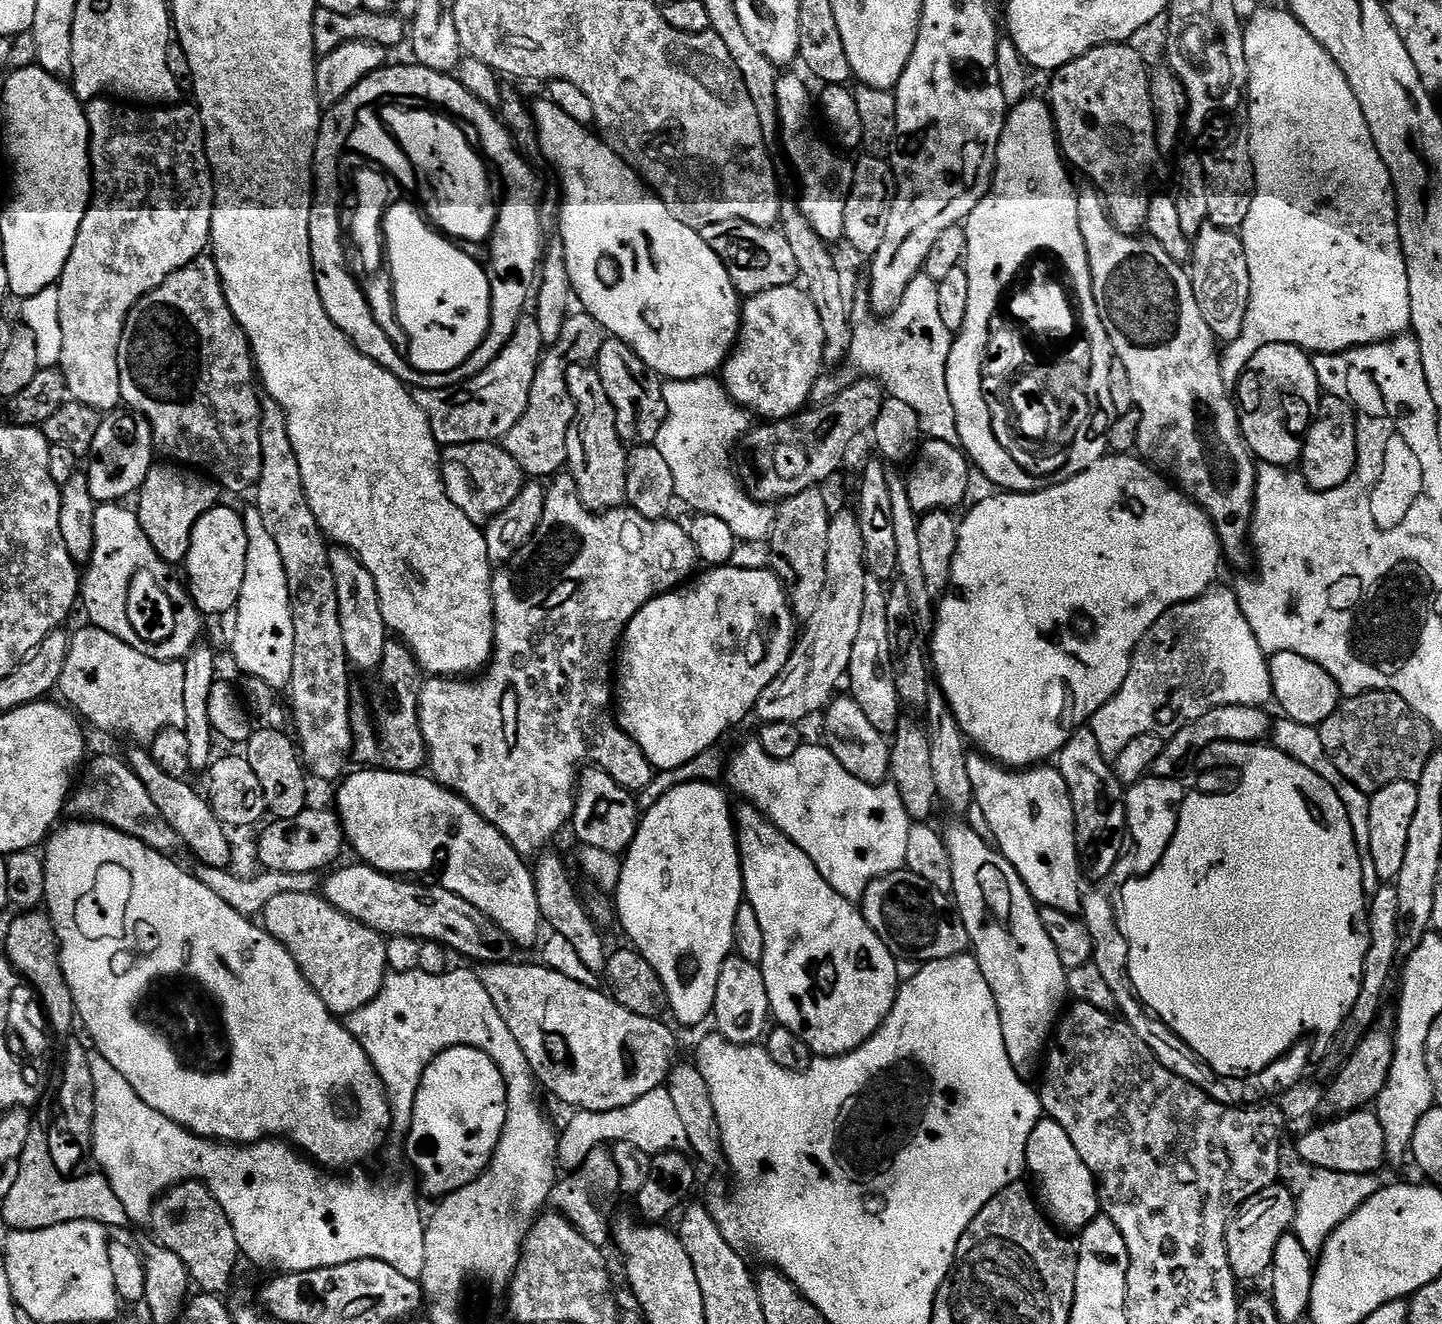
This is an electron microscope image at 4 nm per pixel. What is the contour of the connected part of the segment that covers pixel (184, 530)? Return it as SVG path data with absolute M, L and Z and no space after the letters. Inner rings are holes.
M168 462L160 463L149 470L146 482L139 490L138 515L146 538L150 538L150 546L154 546L154 550L167 564L179 566L188 559L190 538L198 518L221 503L222 489L215 479L199 480L195 471Z

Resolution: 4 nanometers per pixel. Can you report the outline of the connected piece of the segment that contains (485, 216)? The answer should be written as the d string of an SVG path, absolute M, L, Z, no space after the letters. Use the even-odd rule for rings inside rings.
M396 62L391 67L394 78L390 74L390 66L380 68L362 78L362 82L358 82L358 86L346 94L341 104L331 105L323 113L316 139L314 188L328 188L328 180L332 180L332 172L336 172L340 144L344 144L344 136L348 136L352 120L356 120L356 109L360 108L360 104L368 104L372 96L408 96L404 104L416 104L416 108L402 108L402 104L382 104L380 108L374 108L380 128L388 138L402 140L414 162L434 184L428 188L428 200L434 208L432 214L442 222L442 226L456 234L468 236L468 242L476 242L480 248L490 248L490 252L496 252L492 262L496 262L494 266L500 270L500 276L508 276L508 285L496 284L496 296L492 296L492 332L488 332L488 344L484 344L484 348L480 348L480 352L468 360L463 375L433 377L418 376L409 371L400 360L396 360L392 348L384 344L384 332L372 324L374 304L396 302L396 298L392 298L392 294L384 294L380 260L380 230L384 218L380 218L380 210L386 198L386 184L376 172L362 172L360 178L334 178L336 184L360 184L360 188L338 188L336 200L328 200L328 192L314 192L310 214L310 250L316 285L322 306L326 306L326 314L330 314L330 318L350 337L363 356L369 356L373 362L383 366L387 372L393 372L413 389L452 388L465 378L486 370L486 366L498 358L504 343L510 342L518 326L525 311L524 306L533 295L533 283L537 281L542 260L542 229L539 223L533 222L534 218L539 217L542 205L536 200L524 200L535 196L536 176L528 169L529 161L516 149L512 133L506 130L493 109L478 102L478 98L474 98L474 94L470 94L470 90L457 81L454 88L448 88L450 74L447 72L424 68L423 89L417 90L415 62ZM420 104L428 104L428 108L448 108L448 112L452 112L452 116L456 116L456 120L468 128L468 136L483 148L490 160L476 160L466 148L458 130L440 118L428 116ZM496 170L500 178L496 178ZM508 192L517 198L512 204L508 204Z

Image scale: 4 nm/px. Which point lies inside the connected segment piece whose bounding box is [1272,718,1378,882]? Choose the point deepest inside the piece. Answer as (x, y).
(1303, 742)

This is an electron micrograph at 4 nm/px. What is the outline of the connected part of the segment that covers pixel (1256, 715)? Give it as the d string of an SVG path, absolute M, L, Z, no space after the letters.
M1222 706L1202 714L1202 718L1190 722L1182 730L1175 732L1173 736L1167 737L1162 754L1158 754L1158 762L1154 762L1152 772L1159 779L1175 780L1181 775L1179 772L1187 764L1190 764L1193 757L1199 754L1203 748L1210 746L1214 742L1229 740L1230 742L1254 744L1263 741L1270 732L1270 720L1268 722L1268 716L1264 711L1263 707Z

